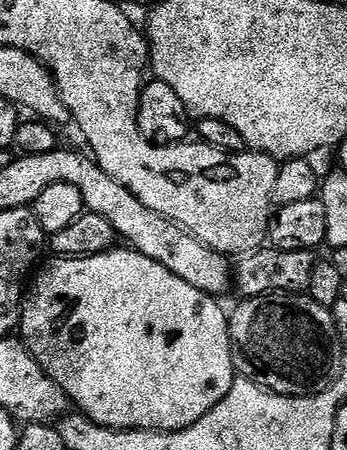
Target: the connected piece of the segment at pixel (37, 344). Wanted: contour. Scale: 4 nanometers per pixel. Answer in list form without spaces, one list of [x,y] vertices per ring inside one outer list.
[[[112,248],[103,254],[88,258],[55,256],[50,259],[52,262],[48,266],[40,265],[39,275],[37,270],[34,277],[30,279],[31,290],[29,282],[29,289],[25,294],[23,317],[18,333],[27,346],[28,352],[37,360],[39,367],[66,392],[68,403],[98,426],[107,426],[111,430],[158,430],[160,432],[184,430],[197,424],[201,416],[205,416],[213,407],[221,404],[229,388],[233,388],[233,384],[237,381],[237,371],[231,355],[231,324],[228,311],[226,309],[223,311],[215,303],[218,301],[212,295],[193,288],[193,284],[185,284],[185,280],[181,280],[181,276],[173,276],[169,268],[161,268],[157,260],[149,260],[149,256],[141,256],[130,248],[119,249]]]

